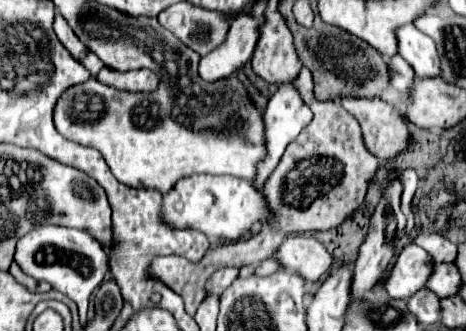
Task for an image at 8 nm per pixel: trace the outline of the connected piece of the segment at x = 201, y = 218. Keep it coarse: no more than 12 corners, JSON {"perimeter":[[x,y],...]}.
{"perimeter":[[193,174],[163,194],[163,220],[239,240],[271,220],[253,182]]}

